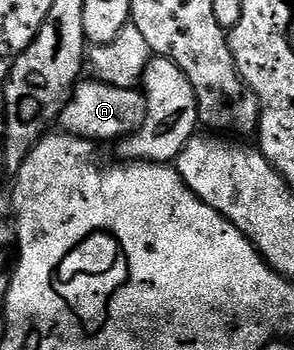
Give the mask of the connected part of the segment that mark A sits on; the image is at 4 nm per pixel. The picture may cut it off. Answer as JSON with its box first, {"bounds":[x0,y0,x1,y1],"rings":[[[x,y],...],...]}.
{"bounds":[61,80,146,143],"rings":[[[97,80],[86,81],[79,81],[75,85],[72,97],[62,107],[61,129],[67,134],[77,134],[80,138],[97,140],[99,143],[113,143],[135,134],[146,118],[146,98],[143,91],[138,88],[107,86],[105,82]]]}

